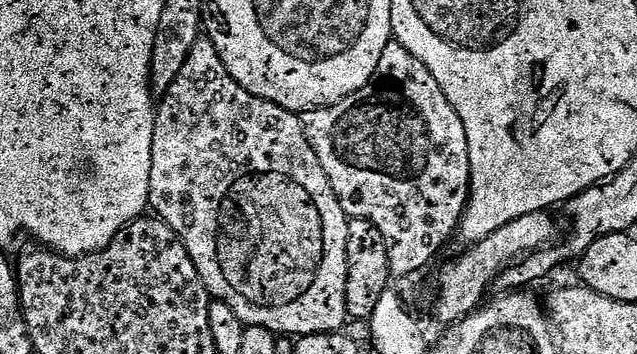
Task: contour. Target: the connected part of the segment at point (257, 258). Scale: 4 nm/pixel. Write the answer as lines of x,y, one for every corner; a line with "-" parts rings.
200,38
195,42
192,46
192,50
188,54
188,58
184,62
184,67
180,69
180,74
176,74
172,86
164,93
160,103
157,105
154,118
154,137
152,138
152,178
150,179
149,207
151,209
155,208
155,210
158,211
155,212
157,219
163,220
163,222
178,235
180,242
184,242
184,246
188,250
188,254
192,258
192,262
196,266
196,270
200,274
204,286
210,291
211,297
220,302
224,302
228,306
232,306
232,310
236,310
236,318
240,318
243,325
252,328
266,328
268,331
281,334
286,338
299,338
330,332
341,333
343,329
346,328
344,327
345,324
348,324
348,317
346,314
346,247
348,246
348,226
350,225
350,220
346,215
346,211
340,206
340,202
332,190
332,182
328,182
328,174
324,174
324,166
320,166
320,158
316,158
316,150
312,150
312,146
308,142
301,119
299,119
295,113
280,107
279,104
273,104
264,98
254,96
248,90
244,90
244,86
237,84
232,78
232,74
228,74
228,70
224,66
224,62
220,58
216,46
208,38

